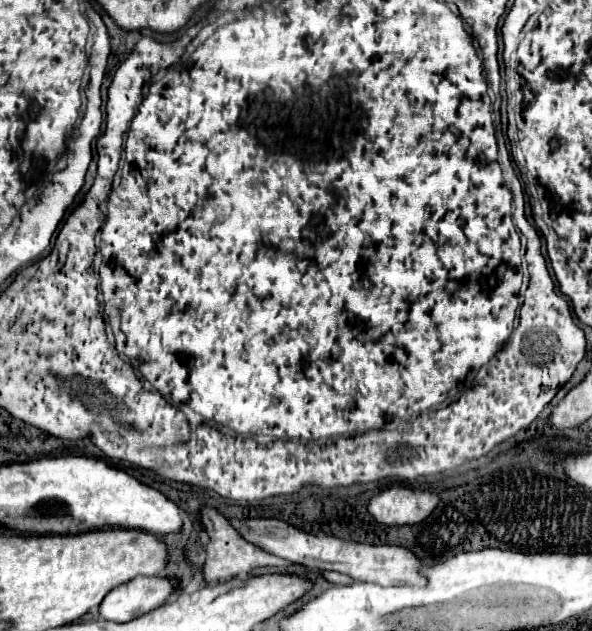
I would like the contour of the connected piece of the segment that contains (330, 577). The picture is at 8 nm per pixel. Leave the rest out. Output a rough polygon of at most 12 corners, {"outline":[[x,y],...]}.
{"outline":[[319,571],[330,583],[350,585],[349,576],[332,571]]}

